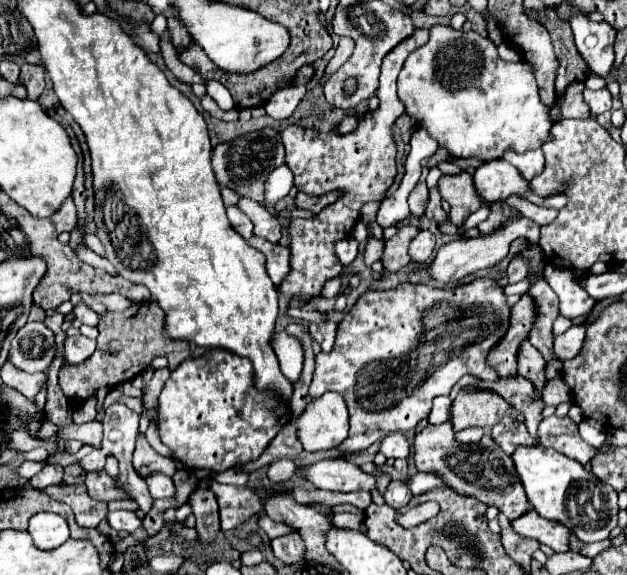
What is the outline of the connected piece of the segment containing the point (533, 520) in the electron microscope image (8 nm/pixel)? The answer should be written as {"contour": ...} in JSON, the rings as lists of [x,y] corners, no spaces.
{"contour":[[[529,508],[523,516],[515,518],[511,522],[511,528],[525,538],[533,538],[541,544],[551,546],[555,552],[569,550],[569,528],[563,526],[561,522],[539,516],[533,508]]]}

